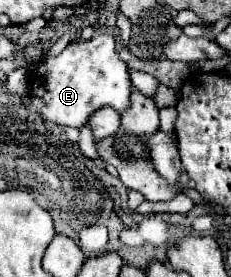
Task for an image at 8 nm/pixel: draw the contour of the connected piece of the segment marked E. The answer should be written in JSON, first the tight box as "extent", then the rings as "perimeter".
{"extent":[31,33,131,127],"perimeter":[[[103,33],[89,41],[73,41],[65,47],[61,55],[49,57],[45,59],[45,63],[39,63],[35,71],[31,71],[31,93],[47,101],[47,109],[43,113],[45,121],[51,121],[57,125],[69,125],[69,127],[83,127],[89,121],[89,117],[103,107],[111,107],[119,115],[125,115],[129,111],[131,107],[129,67],[115,49],[115,37],[111,33]]]}

